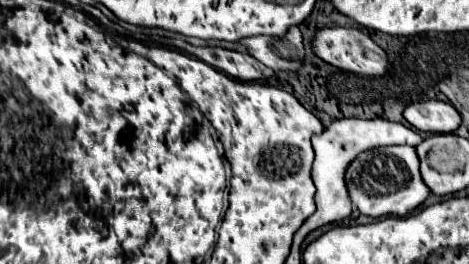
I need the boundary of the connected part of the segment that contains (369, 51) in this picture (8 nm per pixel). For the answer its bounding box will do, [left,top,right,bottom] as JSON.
[311,28,387,76]

